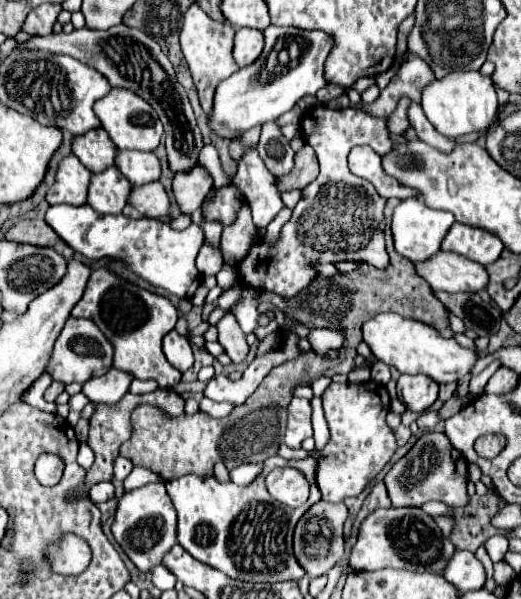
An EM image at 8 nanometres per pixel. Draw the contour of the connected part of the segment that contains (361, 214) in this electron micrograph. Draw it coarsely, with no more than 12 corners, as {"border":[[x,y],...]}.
{"border":[[316,105],[300,123],[320,175],[242,285],[294,297],[312,263],[384,269],[384,205],[348,169],[392,149],[386,119]]}

